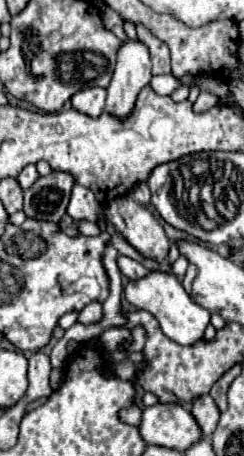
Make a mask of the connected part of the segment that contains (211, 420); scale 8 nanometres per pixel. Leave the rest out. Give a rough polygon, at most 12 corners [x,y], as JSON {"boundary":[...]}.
{"boundary":[[210,395],[194,401],[192,415],[210,437],[218,425],[220,409]]}

